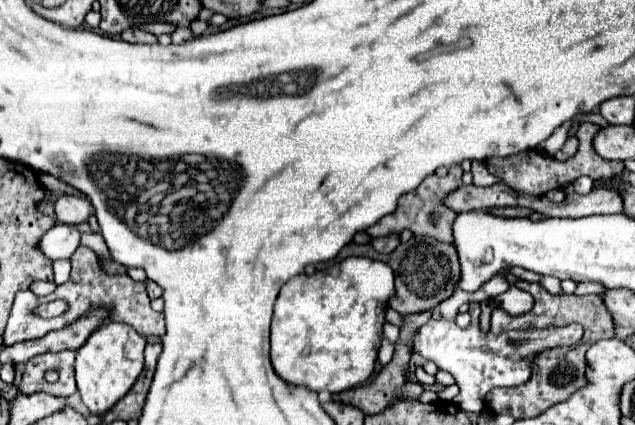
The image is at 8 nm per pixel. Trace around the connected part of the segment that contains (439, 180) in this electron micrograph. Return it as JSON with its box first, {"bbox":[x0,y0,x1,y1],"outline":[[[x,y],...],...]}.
{"bbox":[367,165,463,243],"outline":[[[451,165],[449,173],[445,177],[437,177],[435,173],[429,175],[427,179],[423,179],[423,183],[415,191],[409,191],[407,195],[401,195],[399,203],[397,203],[397,209],[391,215],[385,215],[383,219],[379,219],[379,223],[371,225],[367,229],[367,233],[371,237],[385,237],[393,231],[401,233],[403,229],[411,229],[415,235],[429,235],[429,237],[435,237],[443,243],[453,243],[451,225],[453,225],[453,219],[457,217],[457,213],[447,209],[443,205],[443,199],[445,199],[447,191],[453,191],[461,185],[461,175],[463,175],[463,169],[459,165]]]}

